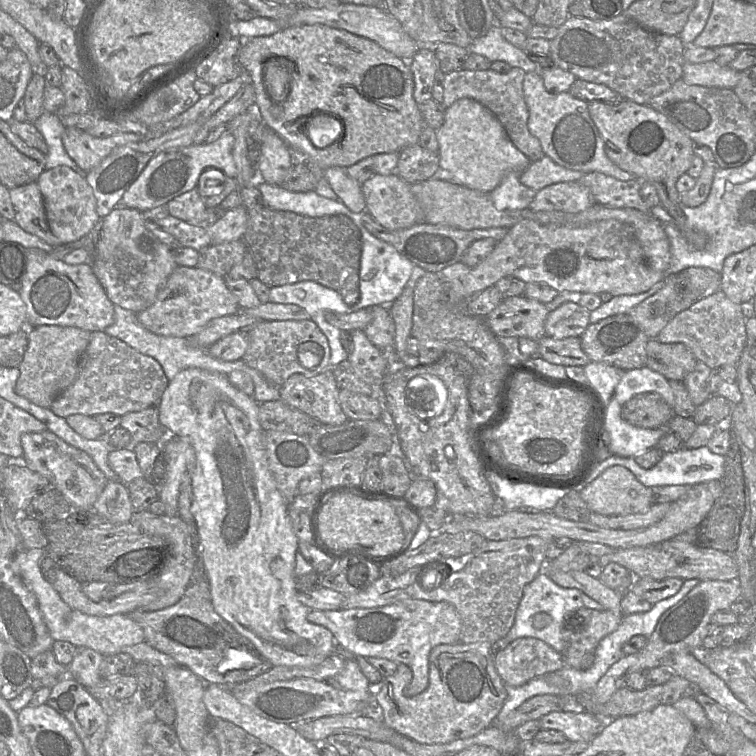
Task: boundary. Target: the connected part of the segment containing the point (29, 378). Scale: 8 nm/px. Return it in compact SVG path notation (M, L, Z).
M41 325L28 328L28 346L19 365L16 393L37 406L50 408L55 398L77 378L80 357L89 344L90 333L73 326Z

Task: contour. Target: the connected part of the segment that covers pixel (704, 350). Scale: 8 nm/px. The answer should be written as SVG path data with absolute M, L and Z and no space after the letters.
M719 289L675 315L656 339L661 343L686 345L699 363L710 369L726 364L737 365L743 350L746 349L745 322L750 315L749 306L734 303Z

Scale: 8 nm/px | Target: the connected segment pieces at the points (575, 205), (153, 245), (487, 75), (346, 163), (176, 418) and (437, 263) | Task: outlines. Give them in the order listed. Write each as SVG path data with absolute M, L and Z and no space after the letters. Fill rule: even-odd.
M560 182L539 190L528 208L532 211L578 213L593 206L590 190L578 182Z
M119 205L102 218L91 266L110 301L138 313L154 303L157 293L177 264L172 249L146 228L145 215L137 209Z
M511 67L506 73L498 73L492 69L466 70L449 72L444 79L442 105L450 107L461 98L473 99L489 109L500 121L514 146L525 154L530 162L544 156L540 141L528 129L528 108L523 94L523 81L526 72L518 67Z
M324 24L285 26L270 36L244 40L238 53L238 62L248 82L253 85L257 118L280 136L319 177L323 177L323 171L329 167L348 168L364 158L381 153L399 153L419 142L425 123L420 106L413 98L414 80L409 63L372 40ZM280 59L285 59L285 65L291 69L291 90L283 101L271 97L263 75L266 61ZM317 113L328 114L336 119L332 126L333 133L328 135L331 144L325 148L315 146L305 129L306 119Z
M187 368L180 371L172 380L169 381L161 400L157 406L158 418L161 427L168 436L183 437L192 444L196 464L192 473L192 504L191 513L193 515L194 534L199 545L199 559L202 560L205 577L208 580L215 611L233 628L251 642L257 653L269 661L272 666L298 666L310 668L321 664L326 658L336 652L336 641L330 630L324 626L313 624L308 621L307 615L310 608L302 604L296 597L297 589L295 585L295 555L298 551L299 540L295 535L291 519L288 513L288 503L279 491L276 481L270 471L268 456L265 447L265 431L261 428L258 420L258 406L252 396L233 386L228 375L208 371L200 368Z
M366 211L362 213L362 223L373 236L391 244L413 264L430 272L439 272L449 265L460 262L464 252L475 240L492 238L498 242L505 237L509 230L504 227L463 230L426 222L414 224L409 228L393 230L383 227Z

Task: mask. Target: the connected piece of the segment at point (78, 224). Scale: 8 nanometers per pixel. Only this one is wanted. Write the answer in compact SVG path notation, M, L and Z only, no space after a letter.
M59 165L44 170L37 179L43 197L46 218L51 232L61 241L68 244L79 240L100 221L96 211L96 198L86 178L70 167Z

